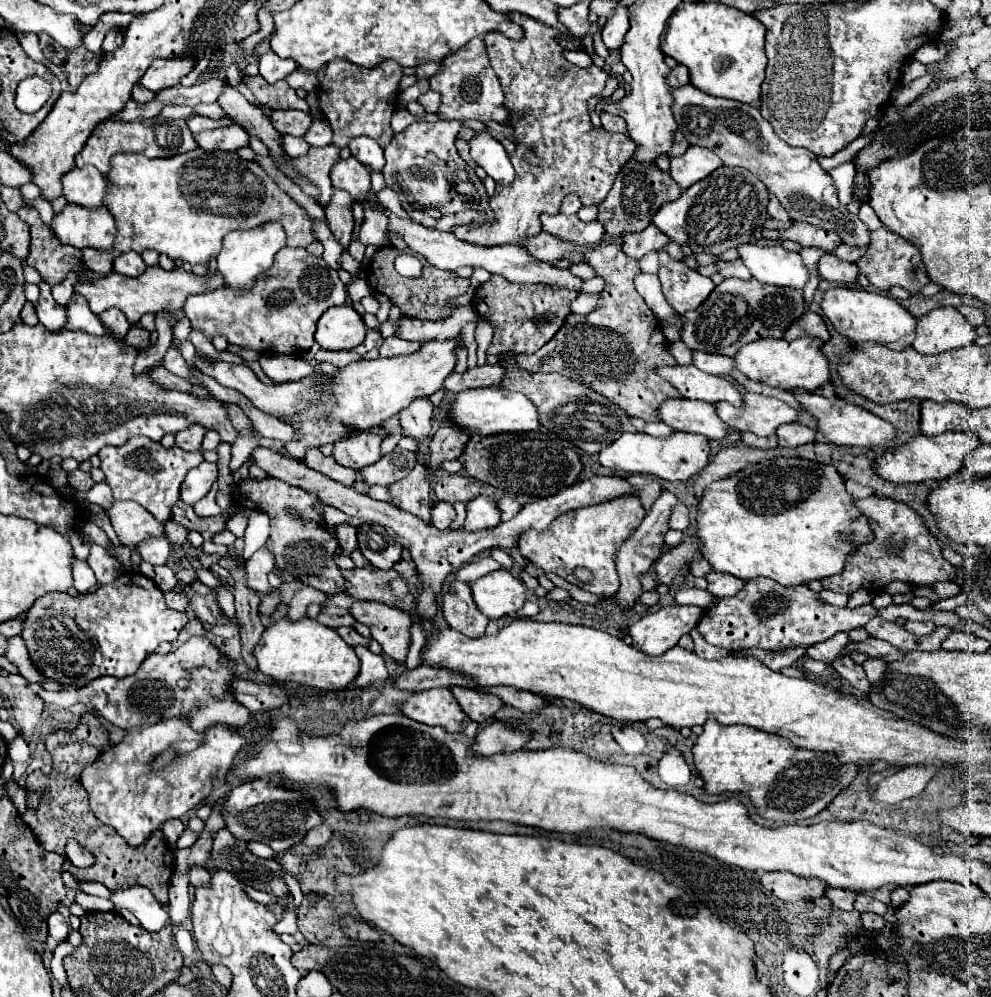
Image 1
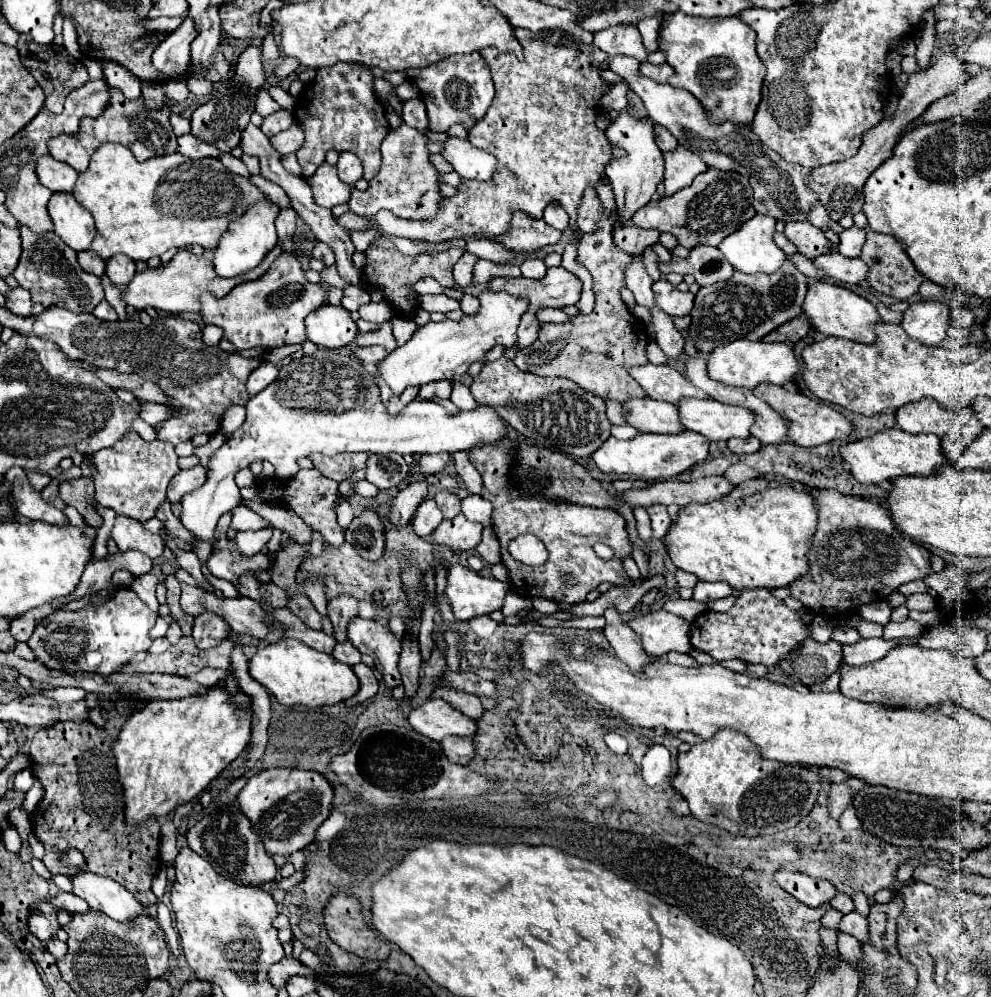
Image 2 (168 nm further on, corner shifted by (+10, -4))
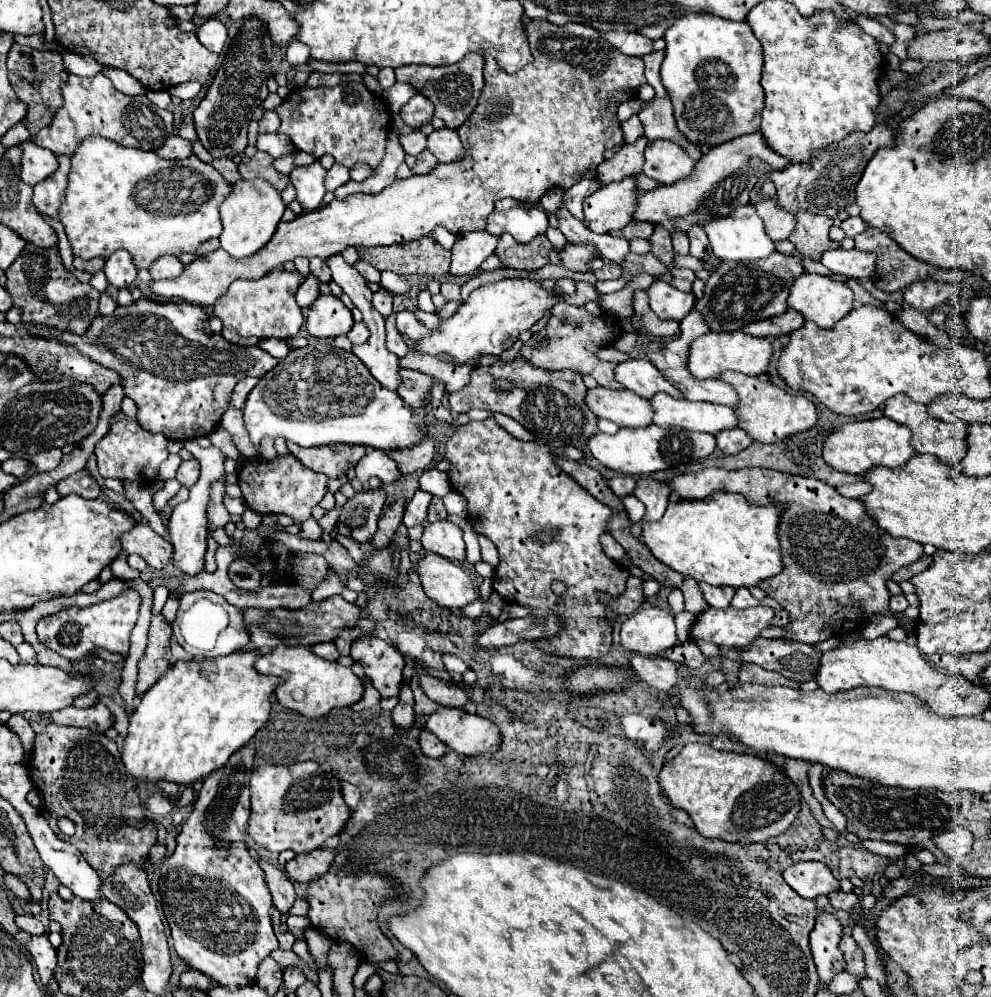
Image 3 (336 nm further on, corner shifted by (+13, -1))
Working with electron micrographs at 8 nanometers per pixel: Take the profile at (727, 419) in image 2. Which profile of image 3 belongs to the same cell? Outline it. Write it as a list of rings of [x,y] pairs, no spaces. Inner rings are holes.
[[[657,392],[657,396],[651,398],[651,404],[653,424],[661,428],[683,428],[715,434],[737,426],[737,416],[729,406],[689,402],[685,398],[671,398],[665,392]]]

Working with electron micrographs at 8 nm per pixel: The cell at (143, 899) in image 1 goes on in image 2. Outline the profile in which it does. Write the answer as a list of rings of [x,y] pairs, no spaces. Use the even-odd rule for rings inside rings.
[[[80,873],[72,877],[74,893],[88,901],[88,905],[116,921],[134,921],[144,913],[140,901],[120,883],[94,873]]]

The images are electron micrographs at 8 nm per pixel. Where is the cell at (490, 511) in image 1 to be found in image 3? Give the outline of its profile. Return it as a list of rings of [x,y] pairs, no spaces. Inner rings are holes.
[[[441,520],[433,524],[425,524],[425,532],[421,536],[423,550],[441,554],[453,562],[465,562],[465,542],[459,526]]]

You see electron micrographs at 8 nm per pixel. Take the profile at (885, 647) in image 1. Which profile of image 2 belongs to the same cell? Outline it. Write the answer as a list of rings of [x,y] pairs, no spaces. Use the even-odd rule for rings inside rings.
[[[806,639],[796,651],[792,651],[780,667],[802,681],[804,685],[824,683],[836,667],[842,663],[842,645],[836,641],[818,643],[814,639]]]

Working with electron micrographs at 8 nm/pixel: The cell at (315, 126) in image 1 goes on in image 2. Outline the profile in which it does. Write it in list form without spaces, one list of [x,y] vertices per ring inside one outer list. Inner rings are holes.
[[[292,123],[290,129],[270,137],[270,143],[272,143],[272,147],[278,149],[278,153],[282,157],[288,155],[288,153],[296,153],[302,147],[302,143],[304,143],[304,131],[302,131],[300,123]]]

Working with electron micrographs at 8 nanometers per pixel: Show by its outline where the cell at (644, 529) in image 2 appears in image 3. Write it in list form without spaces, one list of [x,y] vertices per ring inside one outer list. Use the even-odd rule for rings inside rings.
[[[631,494],[631,496],[625,496],[621,502],[623,502],[623,506],[625,506],[625,510],[627,510],[627,516],[629,516],[631,522],[639,522],[639,520],[643,518],[645,506],[643,506],[633,494]]]

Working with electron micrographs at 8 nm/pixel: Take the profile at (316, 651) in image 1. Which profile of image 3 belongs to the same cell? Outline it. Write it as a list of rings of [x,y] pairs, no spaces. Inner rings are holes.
[[[277,646],[269,654],[261,654],[255,662],[255,668],[261,674],[273,674],[283,678],[283,684],[279,684],[275,690],[279,704],[307,718],[321,718],[333,708],[353,706],[357,700],[361,700],[365,690],[363,680],[357,678],[351,668],[345,668],[339,662],[319,658],[307,646]]]

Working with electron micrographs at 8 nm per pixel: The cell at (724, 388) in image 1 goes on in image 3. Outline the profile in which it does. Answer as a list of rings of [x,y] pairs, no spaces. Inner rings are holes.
[[[647,358],[625,360],[617,364],[615,380],[623,388],[635,392],[641,398],[651,398],[657,392],[667,392],[669,396],[681,396],[681,392],[673,384],[669,384]]]

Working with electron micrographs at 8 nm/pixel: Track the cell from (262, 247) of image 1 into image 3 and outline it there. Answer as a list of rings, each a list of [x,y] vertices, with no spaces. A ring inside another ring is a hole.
[[[237,180],[231,184],[231,194],[221,204],[221,224],[223,232],[219,236],[221,248],[229,252],[233,258],[245,258],[261,250],[267,240],[273,236],[285,204],[273,184],[265,180]]]

